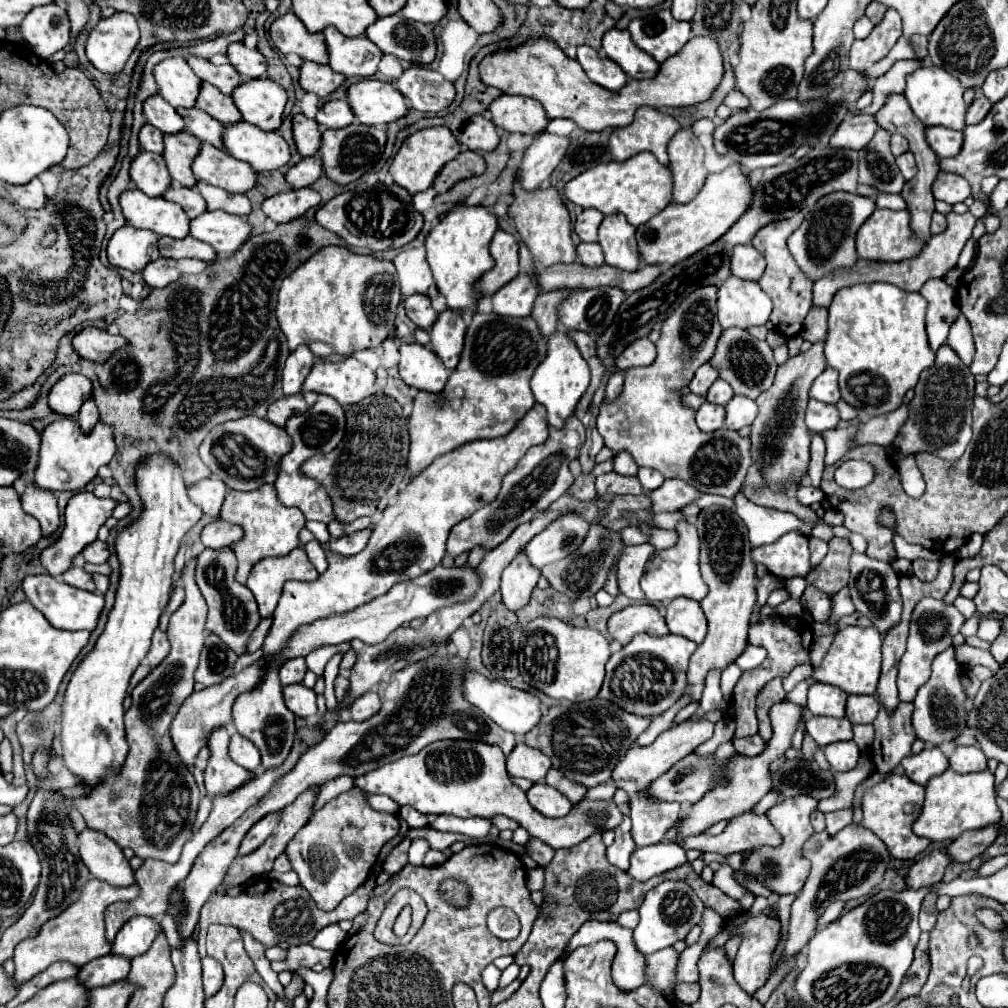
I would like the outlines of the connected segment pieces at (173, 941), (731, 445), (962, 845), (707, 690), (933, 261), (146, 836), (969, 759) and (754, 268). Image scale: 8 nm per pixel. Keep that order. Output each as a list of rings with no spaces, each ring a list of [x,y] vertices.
[[[169,912],[164,915],[160,924],[165,931],[170,948],[178,948],[182,946],[182,940],[179,938],[176,923]]]
[[[706,286],[706,288],[698,288],[686,300],[682,300],[682,304],[662,324],[660,340],[656,342],[656,350],[658,350],[656,360],[650,366],[630,368],[624,372],[626,382],[624,382],[622,394],[612,404],[600,406],[596,424],[598,424],[600,436],[604,438],[604,444],[614,454],[620,450],[628,450],[634,456],[638,466],[654,468],[654,470],[662,472],[664,478],[680,478],[680,480],[686,480],[688,484],[692,484],[698,492],[720,494],[720,496],[732,498],[740,490],[740,486],[746,478],[748,466],[752,462],[750,438],[742,438],[738,432],[728,430],[728,428],[720,428],[716,432],[698,430],[698,426],[694,422],[696,412],[684,408],[680,404],[680,394],[676,392],[678,388],[686,386],[692,380],[698,366],[702,366],[704,362],[708,362],[712,358],[716,342],[722,334],[722,326],[716,316],[716,296],[718,296],[718,288]]]
[[[994,824],[992,828],[964,832],[946,848],[946,854],[956,862],[970,862],[974,856],[982,854],[996,840],[998,832],[1000,832],[1000,826],[994,826]]]
[[[710,670],[706,676],[706,684],[704,684],[704,694],[700,700],[700,710],[708,712],[708,710],[718,710],[722,704],[722,694],[720,694],[720,670]]]
[[[948,212],[946,214],[948,226],[944,232],[930,236],[930,240],[924,244],[922,252],[918,256],[914,256],[912,260],[900,260],[900,262],[872,262],[872,260],[858,260],[852,268],[838,268],[836,272],[824,276],[822,280],[818,280],[814,284],[812,290],[812,308],[828,308],[828,304],[832,302],[832,296],[836,294],[836,290],[844,288],[844,286],[854,286],[860,282],[888,282],[894,284],[906,292],[918,292],[922,288],[922,284],[930,278],[942,278],[950,268],[956,266],[958,262],[958,254],[964,248],[966,240],[972,236],[972,228],[976,218],[966,212],[966,214],[956,214],[956,212]]]
[[[196,560],[186,564],[182,570],[182,584],[184,584],[186,598],[184,598],[182,606],[170,616],[170,626],[168,626],[168,640],[172,646],[170,654],[156,668],[152,668],[150,674],[144,680],[140,680],[130,694],[132,706],[130,706],[130,710],[126,710],[128,756],[126,756],[122,768],[116,772],[110,770],[108,776],[86,798],[74,800],[74,804],[78,806],[80,814],[84,816],[86,824],[88,824],[88,828],[104,832],[120,848],[132,848],[136,852],[136,856],[142,860],[156,858],[156,860],[164,860],[164,862],[176,862],[180,858],[184,842],[190,838],[190,830],[196,820],[196,810],[198,810],[198,802],[200,802],[200,792],[194,782],[194,776],[184,766],[178,752],[172,750],[174,746],[170,742],[170,724],[172,724],[178,708],[182,706],[182,702],[192,694],[194,670],[198,666],[198,658],[200,658],[200,650],[204,646],[204,634],[206,634],[204,632],[206,600],[194,580],[194,568],[196,568]]]
[[[956,746],[950,756],[950,768],[966,774],[966,772],[980,772],[986,770],[986,756],[978,746]]]
[[[752,244],[736,246],[732,252],[732,274],[742,280],[758,280],[766,268],[766,260]]]

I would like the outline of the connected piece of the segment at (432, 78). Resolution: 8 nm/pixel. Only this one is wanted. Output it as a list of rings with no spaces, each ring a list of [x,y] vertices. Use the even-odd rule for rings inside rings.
[[[410,66],[400,78],[394,80],[394,86],[408,100],[410,108],[422,112],[440,112],[456,96],[452,82],[436,70],[424,66]]]

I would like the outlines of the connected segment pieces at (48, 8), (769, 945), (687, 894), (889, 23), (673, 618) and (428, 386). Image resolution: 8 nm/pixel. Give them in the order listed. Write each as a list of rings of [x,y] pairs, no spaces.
[[[58,4],[36,6],[16,28],[6,30],[6,40],[26,40],[40,58],[48,58],[70,42],[68,14]]]
[[[766,914],[754,916],[740,924],[734,932],[742,934],[742,944],[738,948],[738,954],[734,958],[734,978],[746,990],[748,994],[754,994],[758,988],[762,988],[772,972],[772,960],[774,960],[774,950],[780,940],[780,922],[774,918],[768,918]]]
[[[664,880],[658,886],[654,886],[642,906],[640,906],[640,922],[634,928],[634,944],[638,952],[644,956],[650,956],[662,948],[674,946],[678,940],[684,940],[688,932],[702,922],[704,904],[696,896],[696,892],[684,882],[684,880]]]
[[[888,8],[882,22],[872,28],[868,38],[854,40],[850,50],[850,68],[862,72],[868,64],[882,60],[902,34],[902,20],[894,8]]]
[[[678,596],[666,606],[666,624],[672,634],[684,636],[700,644],[706,636],[706,616],[700,604],[692,598]]]
[[[418,342],[400,344],[400,376],[408,386],[426,392],[440,392],[450,376],[450,370],[444,368],[442,360],[428,348]]]

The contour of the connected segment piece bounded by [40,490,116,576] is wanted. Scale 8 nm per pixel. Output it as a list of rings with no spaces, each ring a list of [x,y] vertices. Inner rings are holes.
[[[86,490],[76,492],[68,500],[68,506],[66,506],[66,512],[64,512],[66,526],[64,526],[62,534],[58,536],[58,540],[54,544],[44,548],[42,554],[40,554],[40,562],[48,570],[50,576],[60,576],[64,570],[68,570],[72,560],[74,560],[74,556],[80,554],[90,542],[96,540],[98,528],[112,516],[114,506],[116,506],[116,502],[112,498],[96,498],[92,492],[86,492]]]

